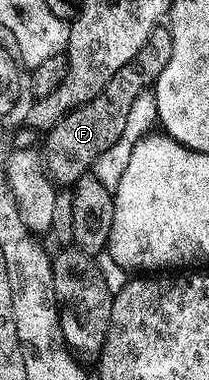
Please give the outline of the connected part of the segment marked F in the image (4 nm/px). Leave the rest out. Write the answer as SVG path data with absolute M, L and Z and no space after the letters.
M159 28L152 32L148 44L136 52L136 56L92 100L88 100L80 108L68 112L45 135L46 168L50 171L55 183L62 188L73 187L80 176L91 173L94 161L112 144L120 140L124 132L124 124L128 124L132 104L136 96L140 96L147 88L153 87L154 81L164 72L164 68L172 60L172 36L169 29Z

